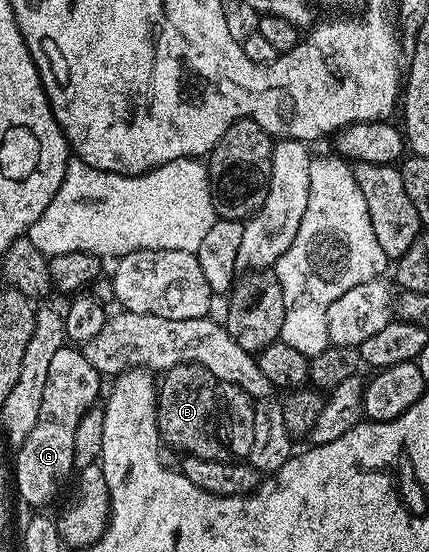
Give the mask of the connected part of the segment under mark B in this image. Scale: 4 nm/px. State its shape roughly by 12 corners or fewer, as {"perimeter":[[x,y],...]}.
{"perimeter":[[173,365],[158,385],[158,431],[179,454],[231,460],[214,426],[210,370]]}

